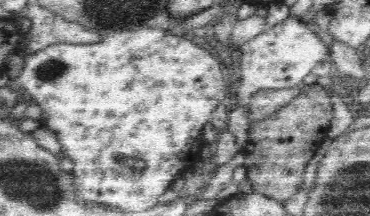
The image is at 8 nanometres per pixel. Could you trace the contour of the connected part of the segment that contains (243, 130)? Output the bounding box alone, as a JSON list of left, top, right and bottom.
[226,17,331,150]

